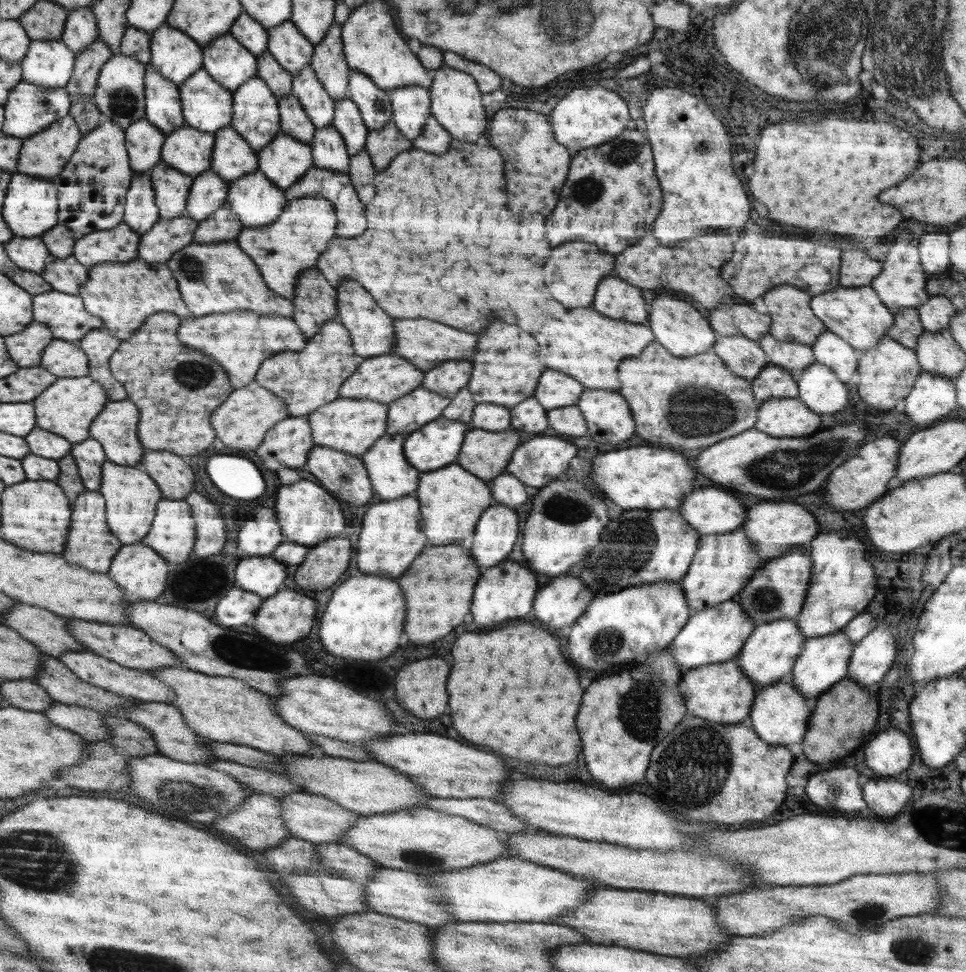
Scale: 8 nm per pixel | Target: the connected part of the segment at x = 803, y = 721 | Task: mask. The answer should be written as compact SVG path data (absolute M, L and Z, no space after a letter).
M786 678L771 685L760 688L755 695L748 718L748 725L768 744L787 745L802 743L806 734L807 724L813 709L812 702Z

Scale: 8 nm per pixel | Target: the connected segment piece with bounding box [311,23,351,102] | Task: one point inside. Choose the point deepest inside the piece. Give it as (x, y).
(331, 69)

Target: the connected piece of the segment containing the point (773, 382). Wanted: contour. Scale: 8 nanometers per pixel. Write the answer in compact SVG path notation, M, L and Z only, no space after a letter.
M770 362L751 380L753 395L763 403L769 398L794 398L799 393L797 382L783 367Z

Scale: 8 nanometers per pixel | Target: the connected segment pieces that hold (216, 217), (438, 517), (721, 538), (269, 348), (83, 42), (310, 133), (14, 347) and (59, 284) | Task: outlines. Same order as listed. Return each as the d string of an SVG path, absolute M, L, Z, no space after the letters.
M226 203L213 212L212 216L198 223L193 242L219 243L236 240L243 227L237 214L234 214Z
M456 462L437 471L422 473L415 498L421 505L421 523L426 526L422 531L430 536L430 546L452 544L472 536L481 514L494 503L489 482L474 476Z
M740 527L724 534L701 536L688 573L679 582L691 612L710 608L736 597L766 561L754 550L754 542L746 540L746 534Z
M238 310L184 319L182 332L178 332L178 336L182 336L182 344L204 348L200 352L214 356L218 364L224 366L224 370L230 374L230 380L234 380L234 388L244 388L246 384L256 380L260 364L272 354L282 350L301 351L305 347L308 338L296 324L295 320L286 316L262 316L258 312Z
M90 6L69 11L61 40L70 50L80 54L94 40L98 40L99 36L97 19Z
M290 94L280 101L281 133L294 137L307 145L317 132L303 104Z
M33 322L34 324L30 324L30 328L26 328L26 332L20 332L14 336L9 335L6 338L6 344L10 344L10 352L14 352L14 360L20 360L22 368L38 366L44 348L54 338L48 325Z
M74 256L54 259L53 263L40 274L46 281L53 285L53 290L60 292L76 292L88 280L88 270L82 266Z

